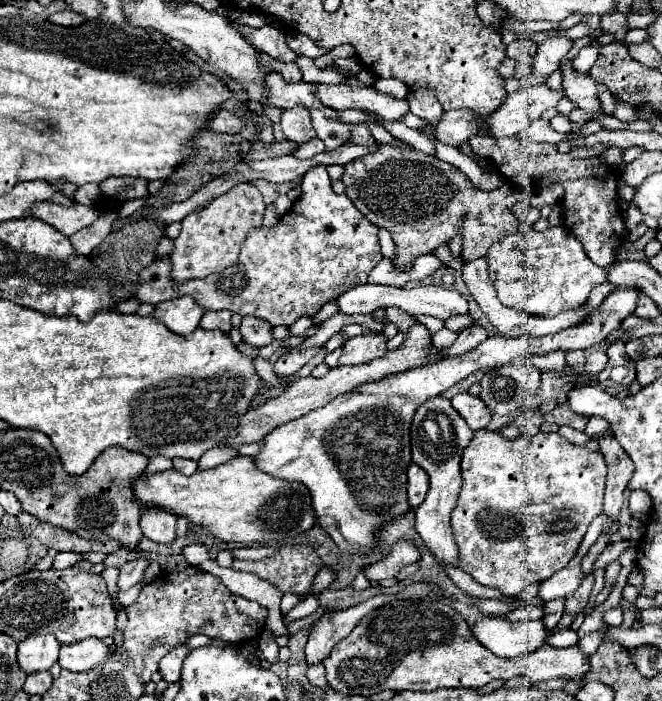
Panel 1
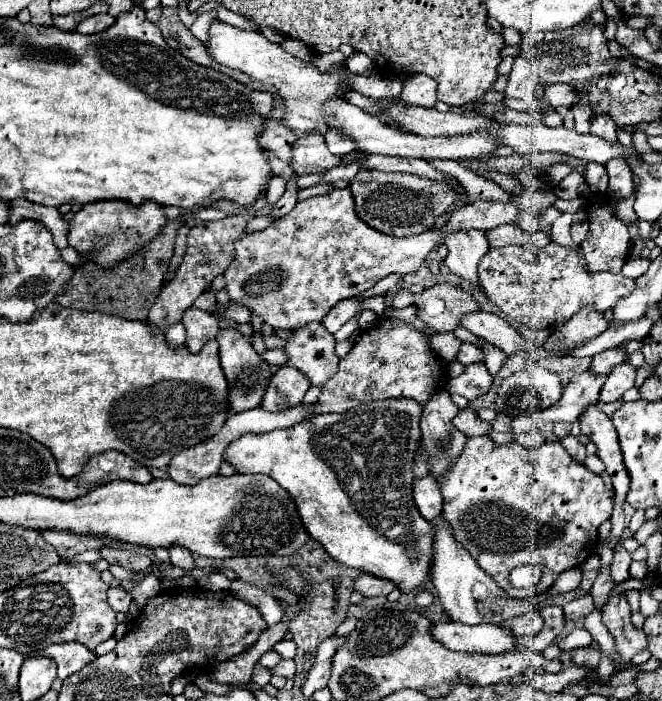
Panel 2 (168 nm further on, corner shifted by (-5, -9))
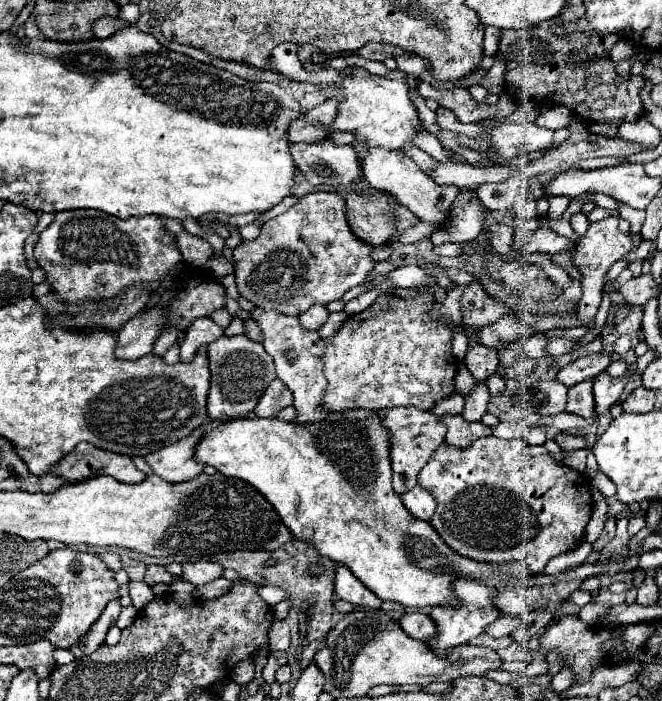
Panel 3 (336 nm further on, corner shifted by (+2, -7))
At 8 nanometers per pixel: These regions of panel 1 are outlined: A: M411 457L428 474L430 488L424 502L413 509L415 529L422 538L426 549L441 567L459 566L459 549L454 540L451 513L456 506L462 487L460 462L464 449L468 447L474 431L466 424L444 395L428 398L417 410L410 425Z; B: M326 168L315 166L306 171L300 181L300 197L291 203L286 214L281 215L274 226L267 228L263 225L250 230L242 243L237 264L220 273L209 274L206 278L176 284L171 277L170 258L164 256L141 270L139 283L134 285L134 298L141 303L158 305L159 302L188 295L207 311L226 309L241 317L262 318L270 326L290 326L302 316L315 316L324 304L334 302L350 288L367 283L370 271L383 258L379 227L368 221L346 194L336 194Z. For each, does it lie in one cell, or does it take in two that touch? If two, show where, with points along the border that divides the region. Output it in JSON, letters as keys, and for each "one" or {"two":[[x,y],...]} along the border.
{"A":"one","B":"one"}

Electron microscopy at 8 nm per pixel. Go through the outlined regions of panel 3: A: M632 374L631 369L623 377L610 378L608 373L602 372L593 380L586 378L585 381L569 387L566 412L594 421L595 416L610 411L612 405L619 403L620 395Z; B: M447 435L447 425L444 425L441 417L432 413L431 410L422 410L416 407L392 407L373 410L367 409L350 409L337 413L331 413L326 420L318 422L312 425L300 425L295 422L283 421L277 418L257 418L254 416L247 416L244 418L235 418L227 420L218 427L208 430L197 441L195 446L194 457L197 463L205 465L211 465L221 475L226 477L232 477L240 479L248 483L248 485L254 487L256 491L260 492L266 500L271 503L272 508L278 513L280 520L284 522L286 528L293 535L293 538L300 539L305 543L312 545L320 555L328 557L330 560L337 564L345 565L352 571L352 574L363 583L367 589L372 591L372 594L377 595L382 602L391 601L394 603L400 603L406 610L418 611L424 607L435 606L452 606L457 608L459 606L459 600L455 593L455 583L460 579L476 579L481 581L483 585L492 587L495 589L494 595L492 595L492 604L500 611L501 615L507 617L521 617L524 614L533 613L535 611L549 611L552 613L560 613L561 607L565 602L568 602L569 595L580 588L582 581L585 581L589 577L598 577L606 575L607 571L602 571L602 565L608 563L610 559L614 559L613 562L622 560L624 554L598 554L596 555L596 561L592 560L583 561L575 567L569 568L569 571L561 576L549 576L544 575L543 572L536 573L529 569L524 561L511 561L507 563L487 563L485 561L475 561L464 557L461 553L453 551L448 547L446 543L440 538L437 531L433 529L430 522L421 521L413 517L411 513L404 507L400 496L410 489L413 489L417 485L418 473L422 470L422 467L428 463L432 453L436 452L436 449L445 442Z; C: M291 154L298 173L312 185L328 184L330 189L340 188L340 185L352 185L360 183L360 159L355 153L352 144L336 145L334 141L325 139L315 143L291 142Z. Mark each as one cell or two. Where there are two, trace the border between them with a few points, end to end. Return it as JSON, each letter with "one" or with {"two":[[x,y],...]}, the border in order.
{"A":{"two":[[593,380],[592,393],[596,415]]},"B":{"two":[[374,411],[373,414],[380,421],[388,438],[391,489],[399,496]]},"C":"one"}

